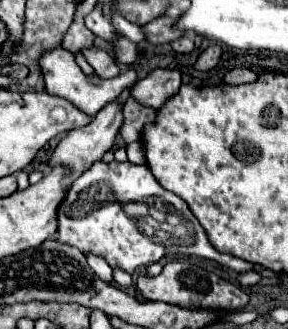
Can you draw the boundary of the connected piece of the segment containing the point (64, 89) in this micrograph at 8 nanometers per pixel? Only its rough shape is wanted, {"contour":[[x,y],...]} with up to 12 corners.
{"contour":[[63,47],[41,57],[45,91],[89,117],[115,101],[137,71],[85,75]]}

